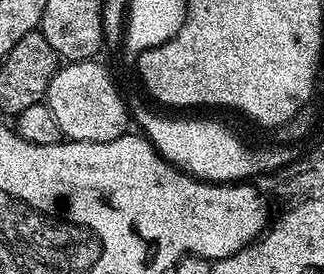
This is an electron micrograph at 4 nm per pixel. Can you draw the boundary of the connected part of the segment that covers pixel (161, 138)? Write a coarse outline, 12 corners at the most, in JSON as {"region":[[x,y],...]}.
{"region":[[132,104],[132,120],[158,153],[205,180],[253,177],[254,154],[229,128],[159,117]]}

